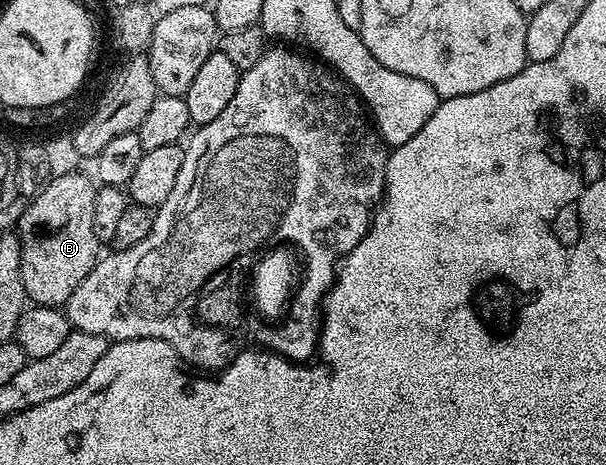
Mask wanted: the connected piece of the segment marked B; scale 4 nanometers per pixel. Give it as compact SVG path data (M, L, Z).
M63 173L52 176L51 180L30 198L31 201L23 209L23 214L19 217L19 229L17 228L17 236L19 238L19 246L21 247L21 279L25 279L25 291L27 292L28 302L37 305L49 305L52 307L66 306L69 295L73 295L73 291L77 291L77 287L81 283L81 279L85 279L85 275L89 275L89 271L95 269L95 263L101 256L101 243L95 234L93 227L93 203L95 202L96 182L90 176L87 177L83 173Z

